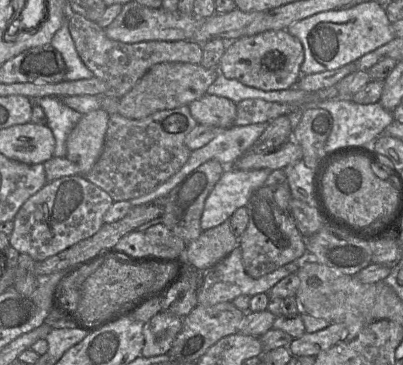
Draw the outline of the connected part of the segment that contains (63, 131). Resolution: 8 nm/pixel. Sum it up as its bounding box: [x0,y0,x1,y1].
[31,97,82,157]

